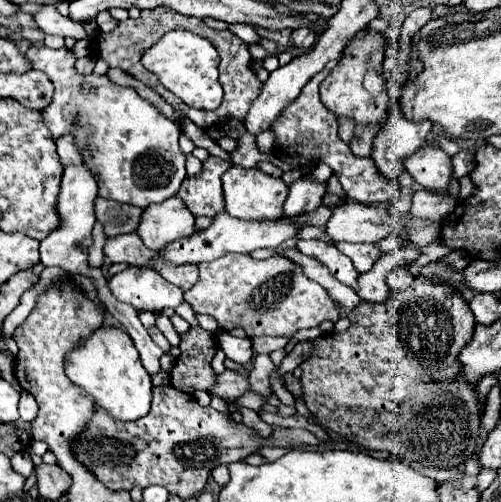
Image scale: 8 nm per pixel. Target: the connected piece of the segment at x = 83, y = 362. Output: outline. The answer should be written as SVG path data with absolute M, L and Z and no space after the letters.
M102 325L102 327L94 329L92 335L82 339L76 349L68 351L66 353L66 375L70 377L70 381L74 381L76 385L86 389L96 399L96 405L104 407L112 417L116 417L120 421L136 421L150 411L150 397L152 397L150 375L146 373L146 369L140 361L138 349L134 347L130 335L120 327Z

